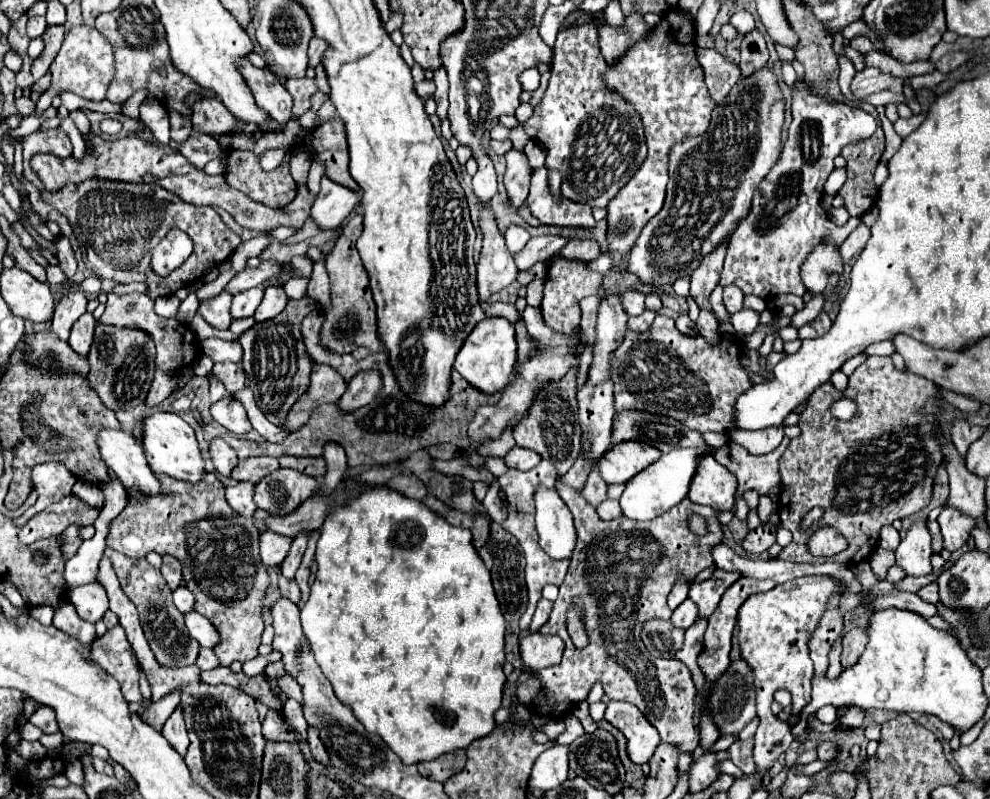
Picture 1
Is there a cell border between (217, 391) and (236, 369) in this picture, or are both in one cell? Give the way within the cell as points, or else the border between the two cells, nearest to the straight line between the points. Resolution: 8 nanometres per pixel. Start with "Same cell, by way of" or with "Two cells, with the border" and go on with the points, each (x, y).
Two cells, with the border (213, 372), (214, 375), (219, 379), (219, 382), (226, 386), (226, 389), (228, 390), (229, 394)

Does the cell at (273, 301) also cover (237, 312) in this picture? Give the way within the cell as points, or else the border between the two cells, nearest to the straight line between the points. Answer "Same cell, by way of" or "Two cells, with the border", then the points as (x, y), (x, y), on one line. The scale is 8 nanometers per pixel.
Two cells, with the border (253, 317), (254, 313), (256, 312), (256, 309), (258, 308), (258, 305), (260, 305), (260, 303), (262, 302), (265, 288)

